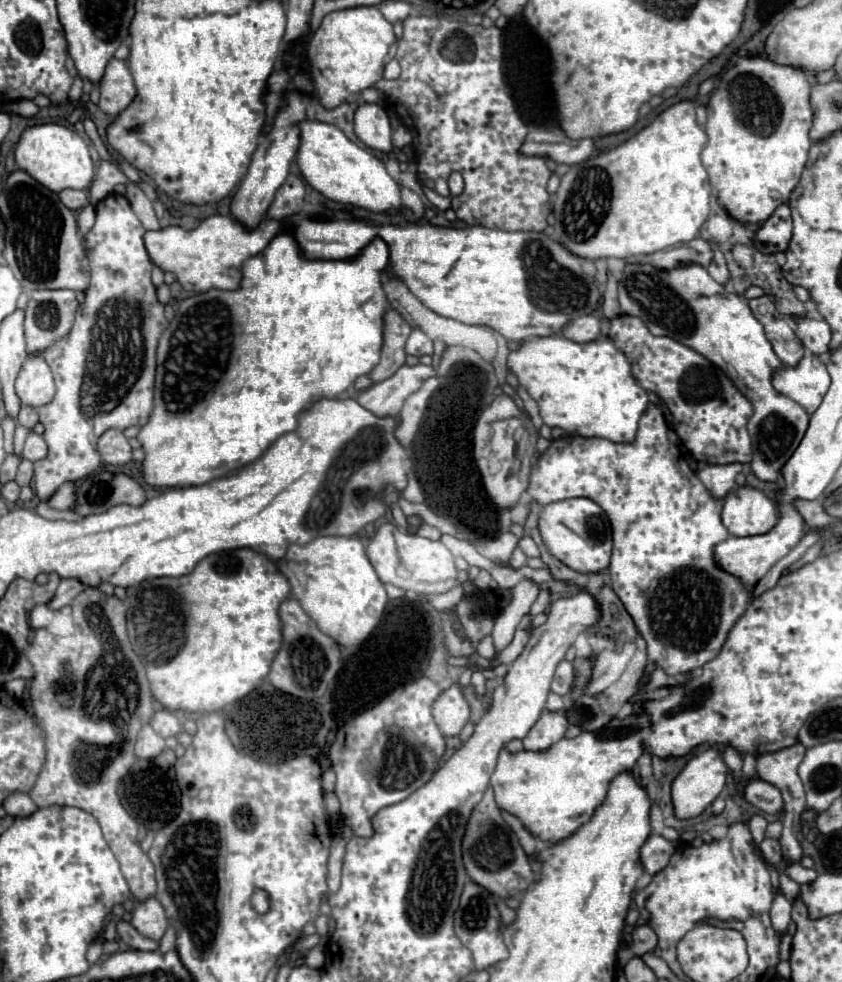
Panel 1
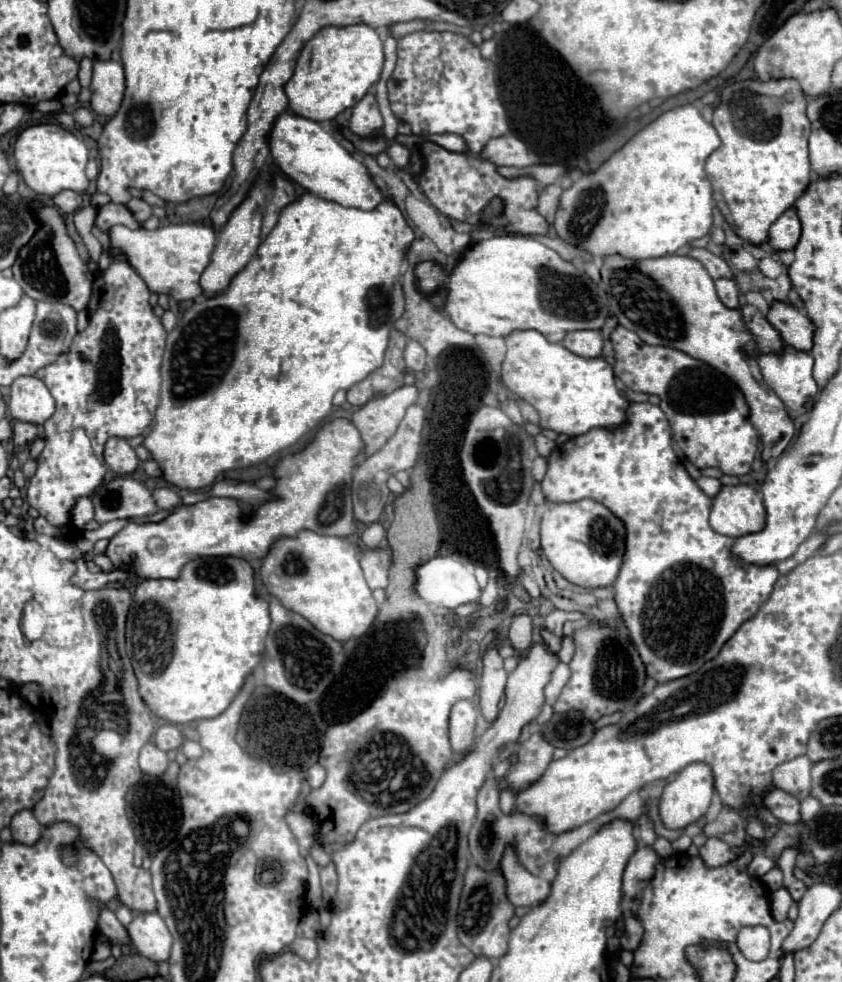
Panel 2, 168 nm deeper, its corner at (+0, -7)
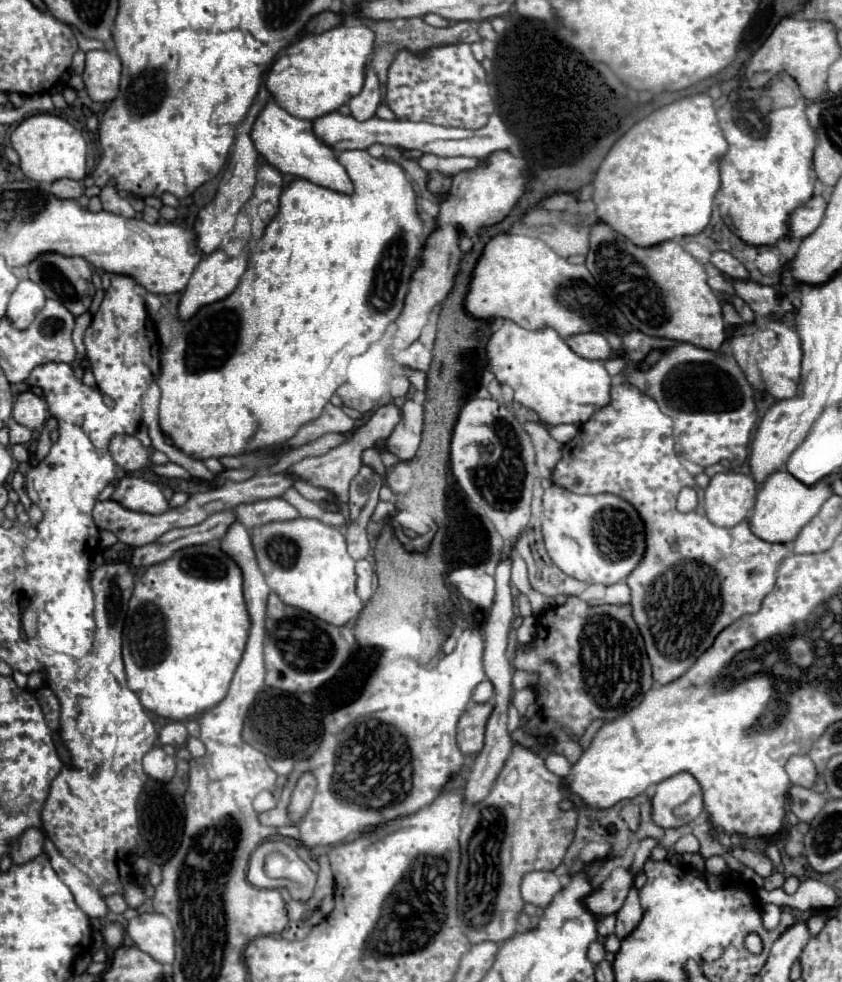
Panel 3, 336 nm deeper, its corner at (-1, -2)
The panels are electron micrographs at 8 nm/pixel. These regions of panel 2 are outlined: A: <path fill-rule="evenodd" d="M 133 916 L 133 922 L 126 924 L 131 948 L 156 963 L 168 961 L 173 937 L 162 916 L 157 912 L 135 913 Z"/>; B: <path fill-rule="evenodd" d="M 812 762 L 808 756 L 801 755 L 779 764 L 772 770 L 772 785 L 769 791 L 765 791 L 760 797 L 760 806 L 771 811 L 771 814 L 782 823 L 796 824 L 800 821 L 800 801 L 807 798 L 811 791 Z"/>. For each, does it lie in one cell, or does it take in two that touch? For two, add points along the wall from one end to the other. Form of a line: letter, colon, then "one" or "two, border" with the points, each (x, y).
A: one
B: two, border (773, 786), (790, 793), (799, 801)

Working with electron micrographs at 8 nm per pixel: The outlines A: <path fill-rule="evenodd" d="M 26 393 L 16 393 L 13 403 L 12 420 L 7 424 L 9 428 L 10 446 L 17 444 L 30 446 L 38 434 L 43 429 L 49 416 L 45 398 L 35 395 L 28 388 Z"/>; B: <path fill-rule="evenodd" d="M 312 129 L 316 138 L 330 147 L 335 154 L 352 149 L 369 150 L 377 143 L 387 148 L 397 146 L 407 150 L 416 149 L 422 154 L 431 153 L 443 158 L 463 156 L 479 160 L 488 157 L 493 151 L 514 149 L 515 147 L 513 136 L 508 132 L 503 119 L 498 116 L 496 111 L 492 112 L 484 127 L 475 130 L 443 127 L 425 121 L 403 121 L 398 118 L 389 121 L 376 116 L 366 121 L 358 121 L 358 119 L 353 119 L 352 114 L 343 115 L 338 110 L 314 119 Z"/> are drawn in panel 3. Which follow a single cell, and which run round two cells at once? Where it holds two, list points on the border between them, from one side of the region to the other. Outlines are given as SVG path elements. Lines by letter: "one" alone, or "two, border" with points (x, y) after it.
A: two, border (12, 418), (23, 424), (35, 433)
B: one

